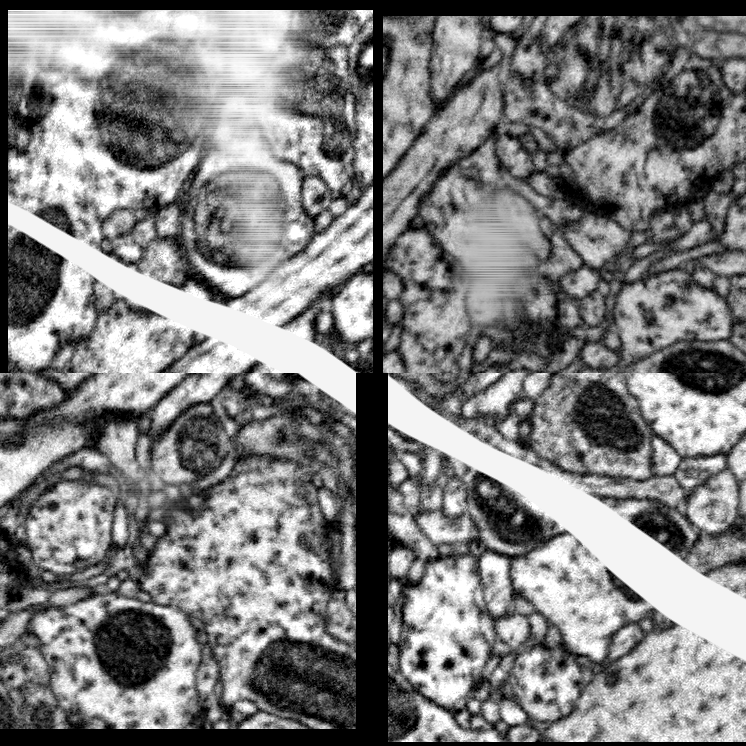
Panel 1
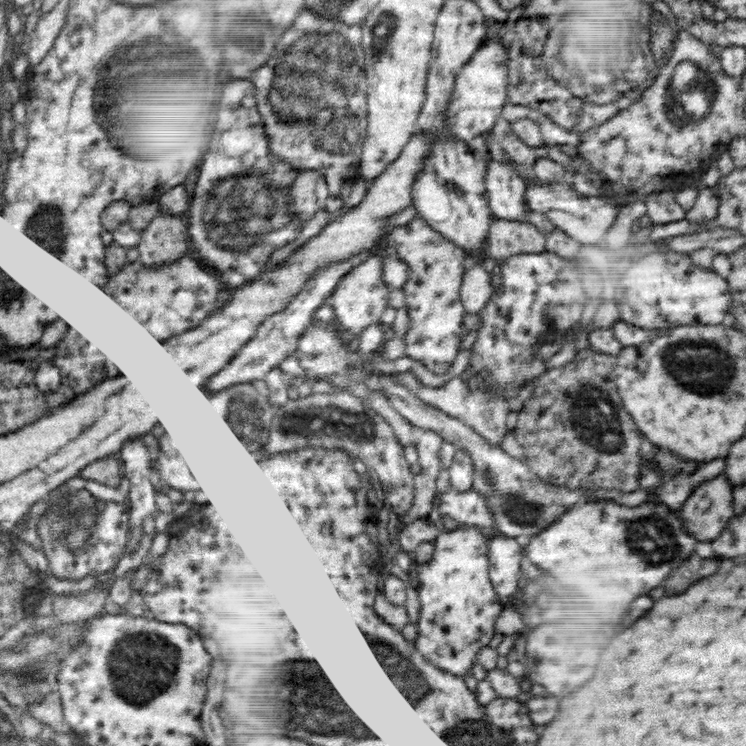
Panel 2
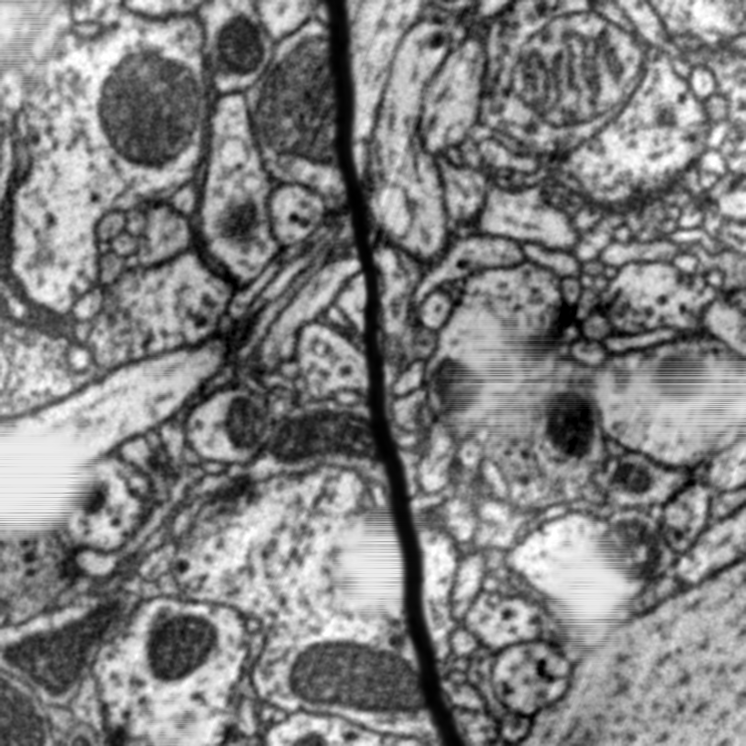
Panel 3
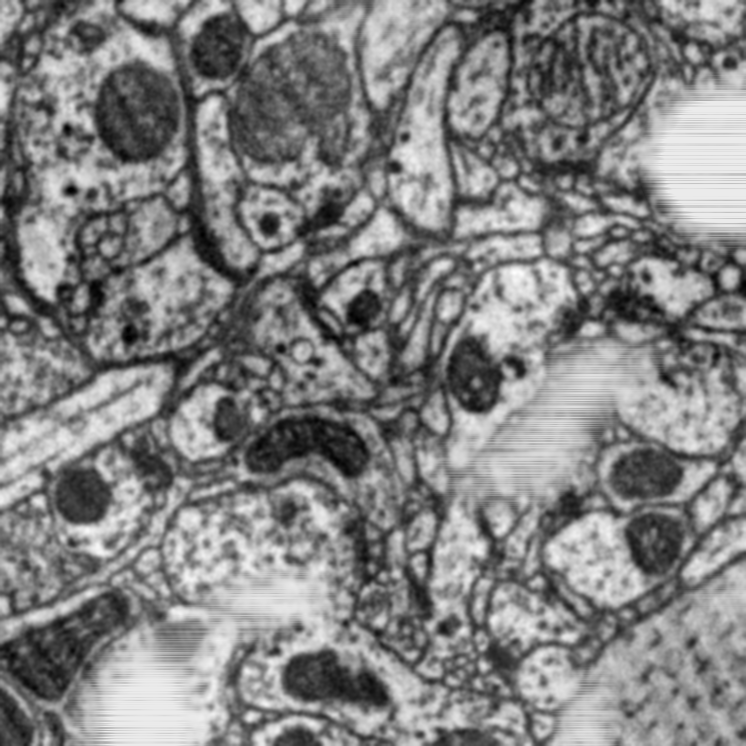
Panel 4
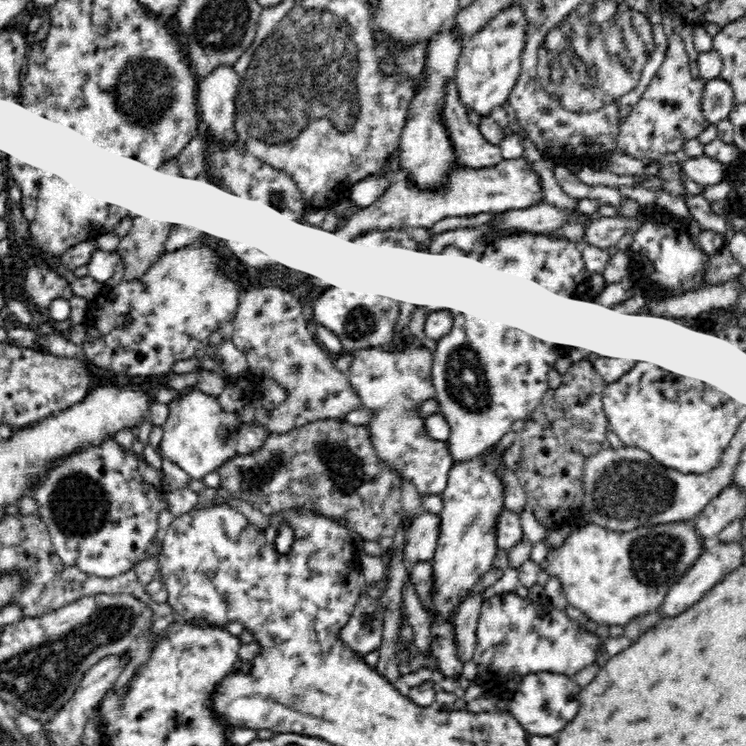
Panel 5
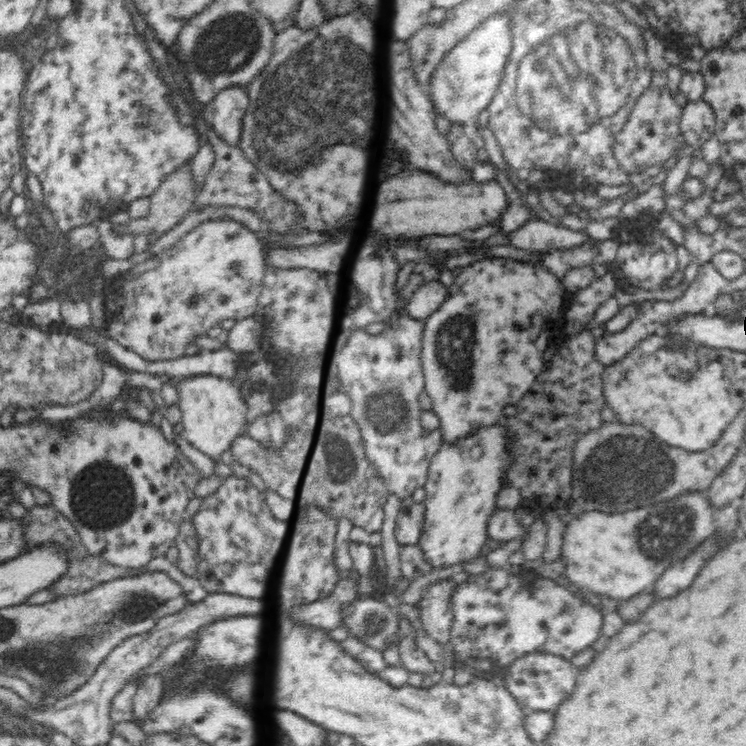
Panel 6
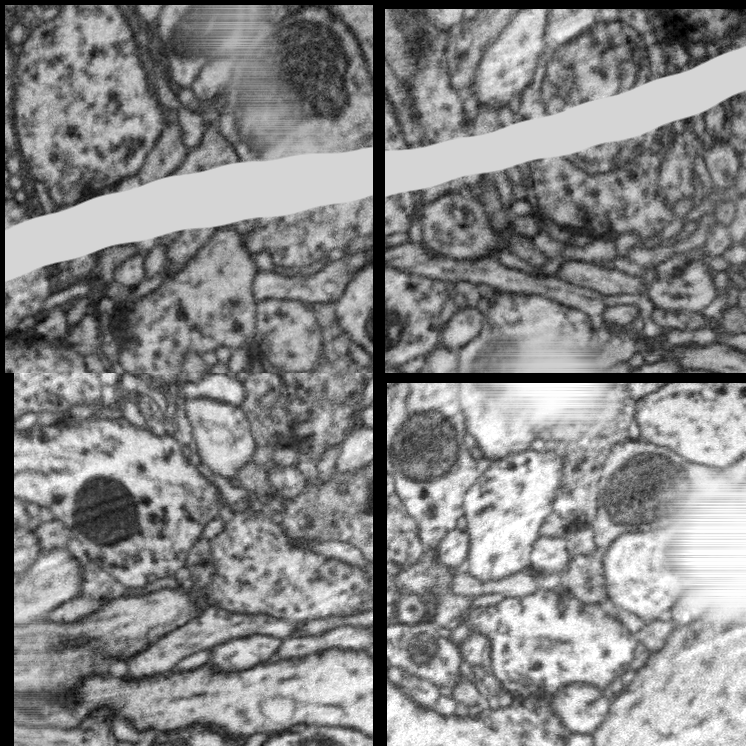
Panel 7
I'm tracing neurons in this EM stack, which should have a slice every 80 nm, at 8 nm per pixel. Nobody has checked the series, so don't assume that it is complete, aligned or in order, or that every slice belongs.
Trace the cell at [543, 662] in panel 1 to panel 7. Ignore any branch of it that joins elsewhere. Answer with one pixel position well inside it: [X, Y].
[580, 708]

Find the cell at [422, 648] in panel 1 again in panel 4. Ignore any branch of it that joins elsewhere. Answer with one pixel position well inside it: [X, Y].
[461, 550]

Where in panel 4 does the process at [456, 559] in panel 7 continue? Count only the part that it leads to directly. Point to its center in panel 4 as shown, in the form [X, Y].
[422, 528]

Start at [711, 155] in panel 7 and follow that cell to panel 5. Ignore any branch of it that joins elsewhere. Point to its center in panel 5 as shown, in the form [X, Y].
[718, 98]

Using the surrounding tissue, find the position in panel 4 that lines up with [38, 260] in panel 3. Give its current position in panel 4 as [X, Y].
[28, 262]

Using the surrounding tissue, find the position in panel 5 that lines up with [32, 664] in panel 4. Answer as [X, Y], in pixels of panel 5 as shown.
[27, 681]

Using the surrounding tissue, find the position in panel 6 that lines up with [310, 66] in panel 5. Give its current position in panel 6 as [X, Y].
[327, 91]

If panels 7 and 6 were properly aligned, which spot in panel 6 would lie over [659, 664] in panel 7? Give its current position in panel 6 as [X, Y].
[633, 639]

